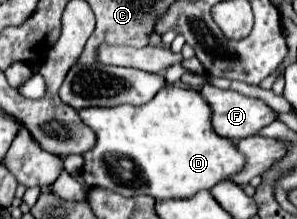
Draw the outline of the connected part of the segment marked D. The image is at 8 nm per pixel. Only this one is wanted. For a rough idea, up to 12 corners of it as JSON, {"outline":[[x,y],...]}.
{"outline":[[196,88],[84,108],[84,182],[192,198],[244,168]]}

